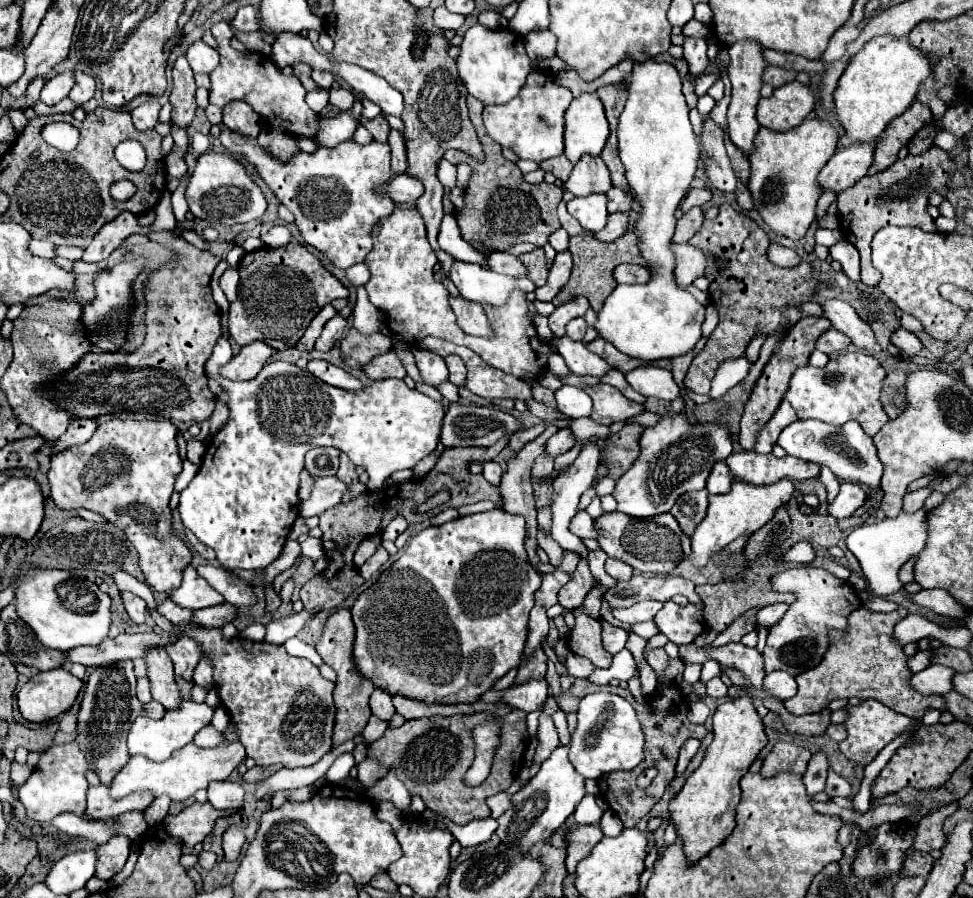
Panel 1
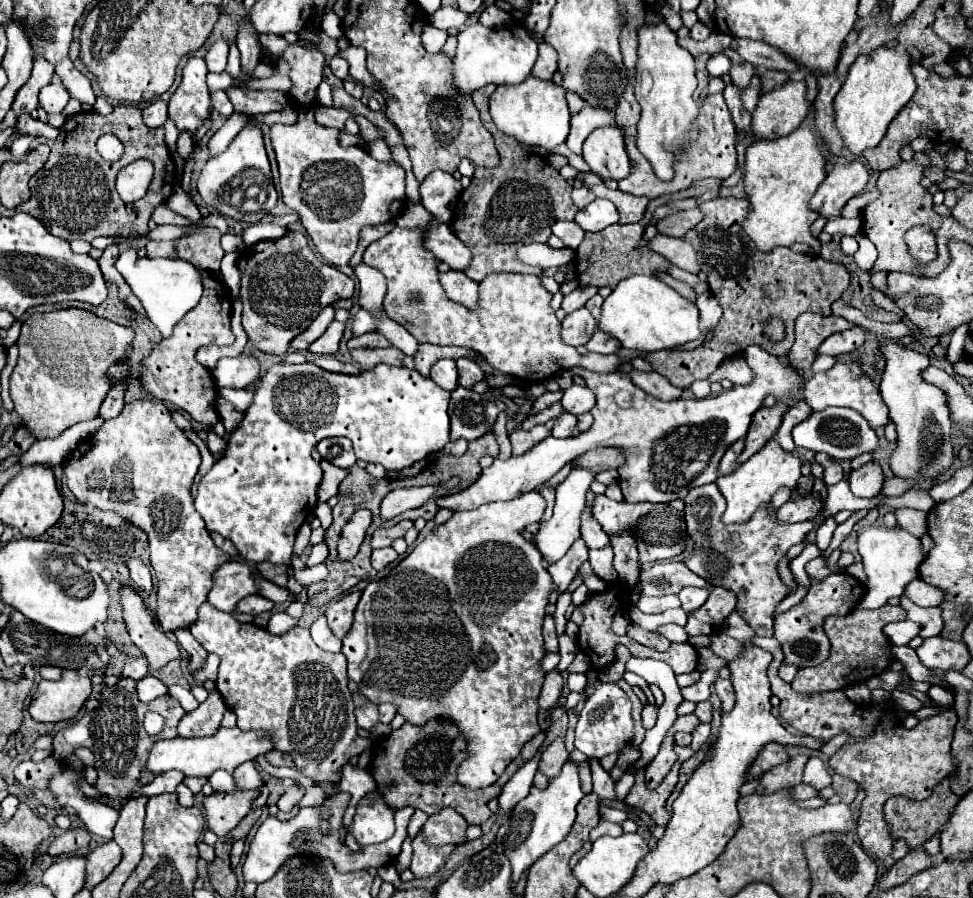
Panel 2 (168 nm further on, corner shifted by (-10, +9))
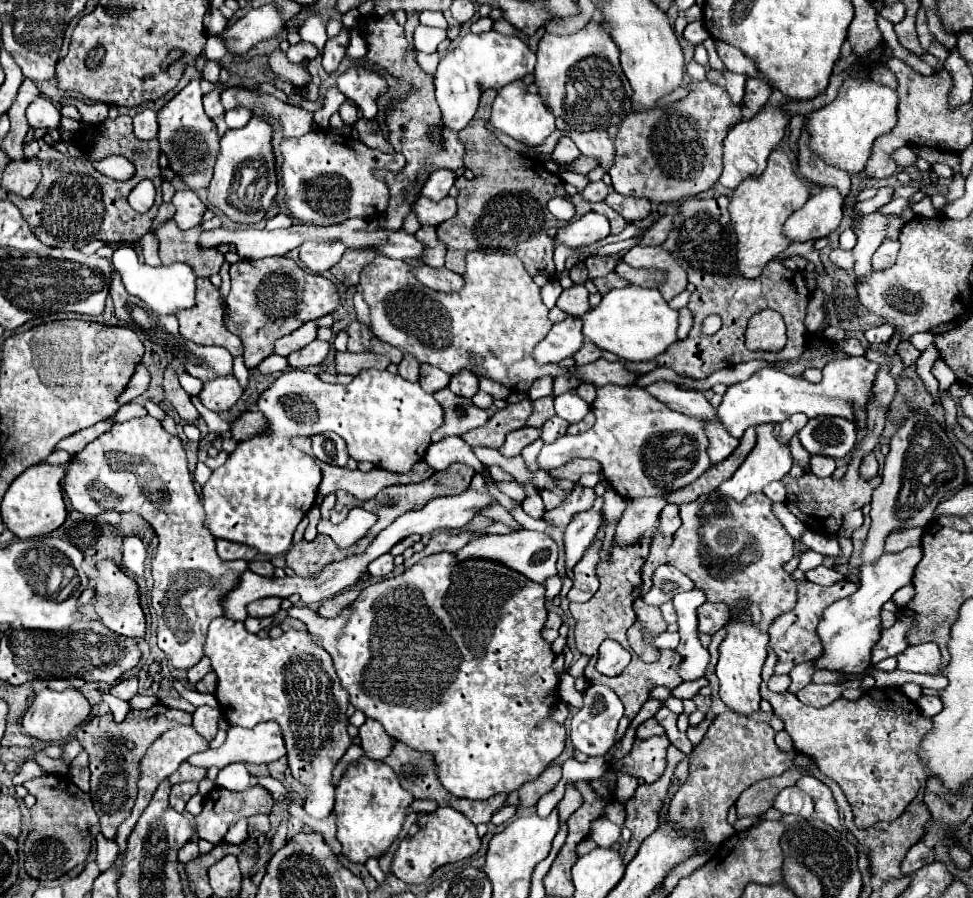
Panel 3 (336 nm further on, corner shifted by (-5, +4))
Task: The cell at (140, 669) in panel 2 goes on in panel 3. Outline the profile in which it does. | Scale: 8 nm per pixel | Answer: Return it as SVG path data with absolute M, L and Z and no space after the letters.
M127 677L111 687L111 695L123 701L131 701L135 693L137 693L137 677Z

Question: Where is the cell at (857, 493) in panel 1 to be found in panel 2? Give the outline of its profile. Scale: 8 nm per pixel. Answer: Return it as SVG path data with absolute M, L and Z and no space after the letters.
M870 462L858 470L852 470L850 478L850 488L852 494L858 498L874 498L880 494L884 478L882 478L882 470L876 462Z

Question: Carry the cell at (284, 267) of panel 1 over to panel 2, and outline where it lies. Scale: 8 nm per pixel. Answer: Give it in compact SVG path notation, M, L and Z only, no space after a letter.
M288 230L280 240L264 240L252 246L246 246L238 256L238 270L242 276L240 296L244 302L242 308L242 328L248 338L266 354L286 354L294 336L302 334L312 320L320 314L320 308L334 304L340 298L352 298L354 280L330 264L324 264L308 246L306 236L298 230Z

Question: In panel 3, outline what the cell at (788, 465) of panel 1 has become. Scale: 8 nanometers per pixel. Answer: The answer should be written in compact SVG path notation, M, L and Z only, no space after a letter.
M811 455L809 469L811 469L817 477L831 477L833 471L835 471L835 459L831 459L831 457L821 457L821 455Z

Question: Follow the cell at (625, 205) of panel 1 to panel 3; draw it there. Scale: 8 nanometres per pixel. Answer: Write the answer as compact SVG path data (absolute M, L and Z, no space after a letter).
M691 81L687 89L689 95L685 99L679 99L667 105L665 109L633 113L623 119L615 135L613 169L609 169L617 193L631 197L647 197L651 203L665 203L689 195L699 195L715 185L723 169L723 139L727 135L727 129L739 123L741 109L729 101L729 93L725 93L725 89L709 81Z

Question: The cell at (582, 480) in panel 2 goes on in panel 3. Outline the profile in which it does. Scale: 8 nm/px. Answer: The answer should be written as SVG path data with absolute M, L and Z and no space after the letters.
M517 531L517 533L507 533L507 535L481 535L473 541L469 541L463 549L455 551L457 561L467 561L467 559L487 559L487 561L497 561L499 565L507 565L509 569L523 573L529 577L533 583L545 583L549 577L557 575L557 555L559 547L547 537L545 533L537 531Z

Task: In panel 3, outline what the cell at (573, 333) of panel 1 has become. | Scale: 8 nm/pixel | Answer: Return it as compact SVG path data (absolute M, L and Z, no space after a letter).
M567 317L565 321L551 327L547 337L535 345L533 359L541 363L559 363L565 357L571 357L577 353L583 345L583 333L581 333L581 319L579 317Z

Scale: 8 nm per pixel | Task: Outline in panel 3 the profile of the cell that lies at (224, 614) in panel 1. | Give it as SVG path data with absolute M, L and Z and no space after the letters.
M265 597L261 601L253 601L247 607L247 613L249 617L273 617L279 611L281 601L283 601L281 597Z

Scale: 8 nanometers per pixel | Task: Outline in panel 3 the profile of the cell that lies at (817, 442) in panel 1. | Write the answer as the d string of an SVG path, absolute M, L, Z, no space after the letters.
M815 417L799 431L801 445L811 455L845 457L855 447L857 427L841 417Z

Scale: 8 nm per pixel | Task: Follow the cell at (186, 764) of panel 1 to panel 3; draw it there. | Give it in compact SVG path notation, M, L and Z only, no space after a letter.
M267 721L267 723L259 723L253 729L243 729L243 727L231 727L227 731L227 741L217 747L217 749L207 749L203 753L197 753L193 757L189 757L189 763L195 767L219 767L223 769L229 763L271 763L275 759L281 759L285 755L285 741L283 741L283 733L281 727L275 721Z

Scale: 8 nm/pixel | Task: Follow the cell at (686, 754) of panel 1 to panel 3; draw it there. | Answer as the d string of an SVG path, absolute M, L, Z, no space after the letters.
M705 717L697 727L689 727L689 729L687 729L687 737L691 739L693 745L699 745L699 741L705 737L705 733L707 733L707 729L709 729L711 723L713 723L713 719Z

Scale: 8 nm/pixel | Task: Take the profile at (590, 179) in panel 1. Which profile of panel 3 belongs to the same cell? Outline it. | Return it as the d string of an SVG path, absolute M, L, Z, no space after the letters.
M601 129L601 131L587 131L587 133L567 131L567 135L573 139L577 149L581 151L581 155L599 159L603 169L609 169L613 165L615 147L613 147L609 131L605 131L605 129Z

